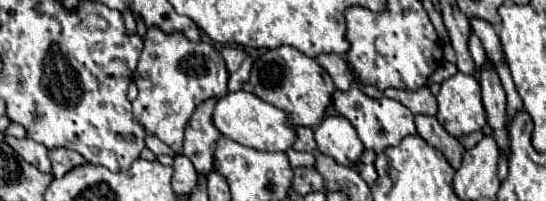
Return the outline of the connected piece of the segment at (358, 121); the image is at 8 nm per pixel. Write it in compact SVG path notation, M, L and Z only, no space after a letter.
M351 88L347 92L335 92L333 96L333 106L335 110L349 118L351 124L355 126L361 142L365 144L365 148L371 148L375 152L385 150L387 146L397 146L405 136L409 134L417 134L415 132L415 122L413 122L413 114L409 108L405 108L401 102L391 100L391 98L381 98L381 100L373 100L369 96L365 96L359 88Z

